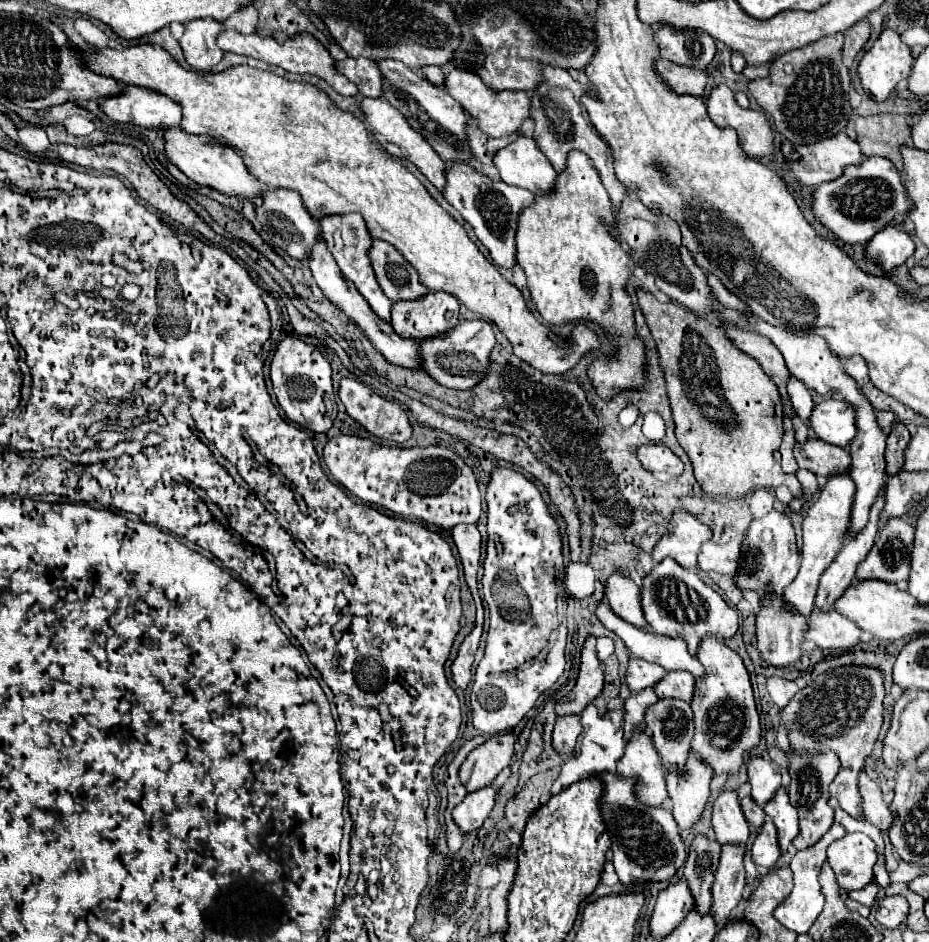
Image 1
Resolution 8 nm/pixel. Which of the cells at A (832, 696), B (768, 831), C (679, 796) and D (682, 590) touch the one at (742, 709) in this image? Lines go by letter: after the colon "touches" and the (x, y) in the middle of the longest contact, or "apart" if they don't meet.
A: apart
B: apart
C: touches (702, 761)
D: touches (705, 638)

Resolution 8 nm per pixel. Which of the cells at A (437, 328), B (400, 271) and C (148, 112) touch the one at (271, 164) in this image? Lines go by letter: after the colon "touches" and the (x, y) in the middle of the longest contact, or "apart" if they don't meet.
A: touches (448, 292)
B: touches (405, 259)
C: touches (160, 94)

